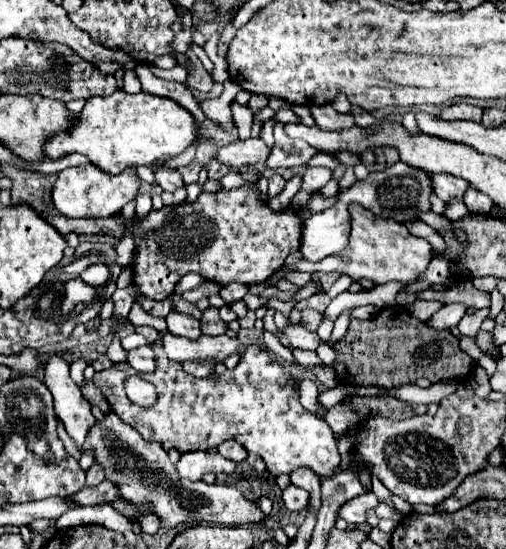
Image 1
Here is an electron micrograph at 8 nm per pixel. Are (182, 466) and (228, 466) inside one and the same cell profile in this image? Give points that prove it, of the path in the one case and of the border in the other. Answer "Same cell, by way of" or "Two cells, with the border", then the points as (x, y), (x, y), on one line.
Same cell, by way of (205, 463)

